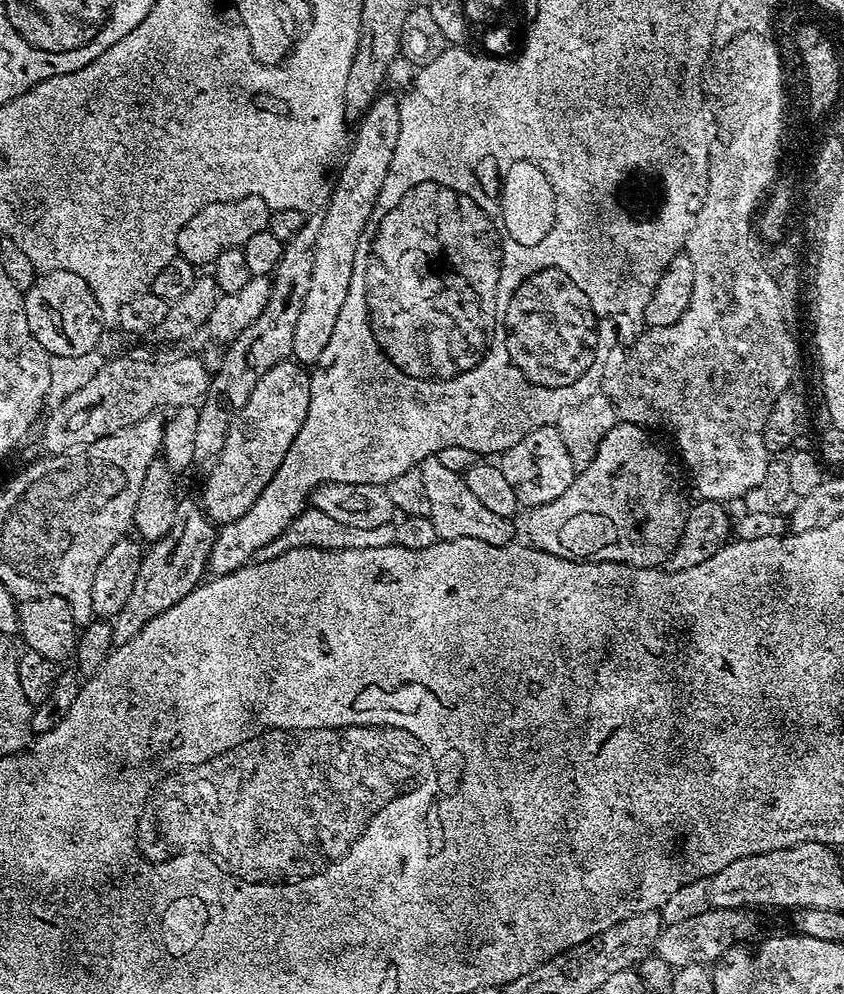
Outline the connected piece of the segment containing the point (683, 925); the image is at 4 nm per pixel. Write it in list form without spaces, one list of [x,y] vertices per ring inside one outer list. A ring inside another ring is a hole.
[[[713,908],[698,914],[689,921],[665,925],[656,939],[655,955],[665,959],[672,968],[684,965],[710,964],[718,960],[725,945],[731,945],[735,938],[745,941],[749,934],[760,928],[759,913],[753,908]]]

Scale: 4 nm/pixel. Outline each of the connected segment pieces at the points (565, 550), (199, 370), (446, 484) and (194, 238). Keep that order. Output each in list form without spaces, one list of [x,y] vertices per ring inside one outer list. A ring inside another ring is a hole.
[[[618,422],[608,431],[598,446],[594,458],[577,471],[562,495],[546,506],[527,513],[527,543],[535,551],[554,554],[560,560],[583,560],[587,563],[614,562],[629,568],[659,568],[678,546],[678,538],[688,521],[689,505],[684,504],[684,492],[676,477],[676,468],[668,456],[652,441],[653,433],[640,424]]]
[[[196,354],[176,356],[173,360],[131,360],[128,356],[109,359],[82,390],[74,390],[62,406],[47,413],[48,421],[47,416],[43,421],[45,453],[67,456],[69,452],[85,448],[110,434],[118,434],[118,430],[126,430],[126,426],[159,413],[163,404],[169,404],[172,410],[196,404],[204,399],[209,379],[210,373]]]
[[[436,455],[427,456],[418,465],[422,483],[430,501],[430,522],[434,522],[437,537],[444,542],[454,542],[458,538],[478,538],[480,544],[506,546],[517,539],[513,521],[502,514],[494,514],[482,501],[466,487],[463,475],[449,470],[438,462]]]
[[[247,196],[230,202],[210,202],[210,206],[202,206],[182,230],[178,230],[177,253],[186,262],[197,266],[211,265],[222,254],[222,250],[243,248],[244,243],[259,232],[268,231],[268,223],[273,209],[269,208],[262,198]]]

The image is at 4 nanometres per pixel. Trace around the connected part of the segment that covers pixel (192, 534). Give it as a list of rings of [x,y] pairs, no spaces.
[[[177,499],[174,526],[166,530],[162,539],[151,541],[142,558],[142,566],[138,566],[134,590],[130,593],[130,598],[126,598],[126,606],[122,606],[122,610],[118,610],[111,621],[113,645],[127,646],[154,618],[165,615],[178,602],[182,602],[186,594],[199,589],[205,579],[204,572],[209,571],[208,559],[217,531],[217,525],[205,514],[199,499]]]

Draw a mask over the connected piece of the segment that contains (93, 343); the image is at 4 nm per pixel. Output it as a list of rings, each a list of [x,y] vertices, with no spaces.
[[[70,270],[41,272],[35,282],[24,292],[26,322],[30,322],[30,334],[42,342],[49,357],[65,356],[74,358],[74,354],[90,354],[101,346],[106,325],[104,315],[83,278],[70,274]]]

